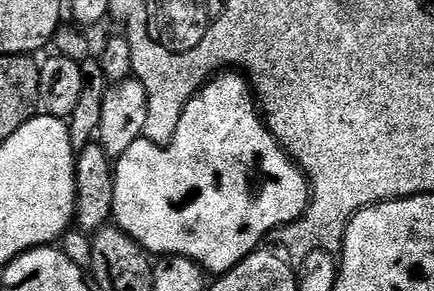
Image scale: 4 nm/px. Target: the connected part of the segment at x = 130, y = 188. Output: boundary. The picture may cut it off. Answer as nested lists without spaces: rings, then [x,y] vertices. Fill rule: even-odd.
[[[224,71],[212,77],[207,84],[189,99],[188,105],[182,111],[181,122],[174,132],[173,141],[165,147],[155,145],[147,137],[140,137],[130,148],[115,162],[114,172],[116,182],[114,183],[114,207],[112,217],[116,228],[126,235],[130,235],[149,254],[163,255],[167,257],[188,257],[194,263],[201,266],[205,274],[219,275],[228,273],[242,259],[246,259],[251,253],[261,248],[260,240],[267,233],[275,234],[284,228],[285,225],[299,219],[308,209],[310,200],[310,186],[304,172],[296,166],[295,161],[285,153],[284,148],[274,139],[274,135],[264,124],[261,114],[258,112],[258,102],[252,92],[252,86],[248,78],[236,71]]]

